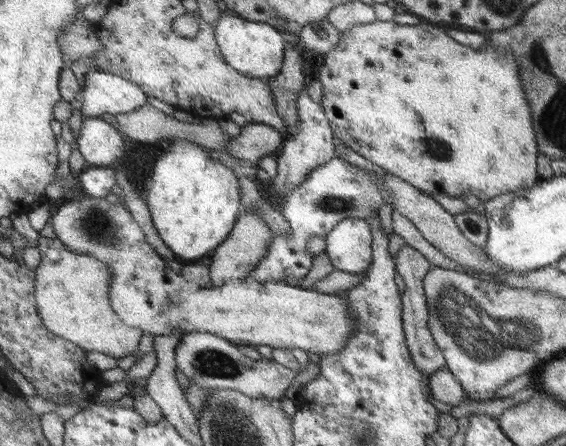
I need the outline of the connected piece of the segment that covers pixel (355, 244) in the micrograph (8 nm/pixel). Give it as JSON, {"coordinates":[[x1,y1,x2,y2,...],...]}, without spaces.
{"coordinates":[[357,218,340,221,327,235,325,252,334,269,363,274,373,262,374,231,369,222]]}

